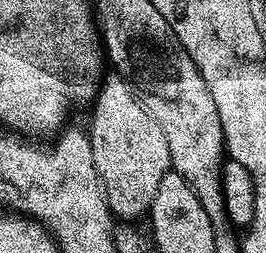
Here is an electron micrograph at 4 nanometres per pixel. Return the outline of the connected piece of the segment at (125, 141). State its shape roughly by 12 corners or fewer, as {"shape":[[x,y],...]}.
{"shape":[[106,75],[87,123],[118,221],[148,213],[171,171],[155,118]]}

